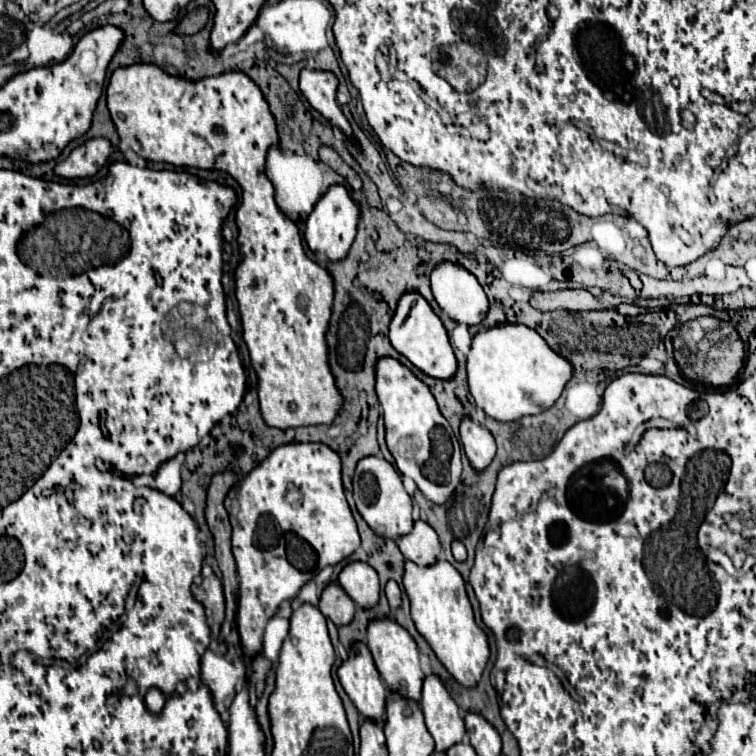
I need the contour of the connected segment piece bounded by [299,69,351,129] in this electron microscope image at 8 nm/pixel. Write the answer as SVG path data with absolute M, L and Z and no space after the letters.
M303 69L299 79L299 89L309 101L309 105L319 111L331 125L337 129L351 129L349 121L341 113L341 107L335 101L337 91L337 77L327 71L311 71Z

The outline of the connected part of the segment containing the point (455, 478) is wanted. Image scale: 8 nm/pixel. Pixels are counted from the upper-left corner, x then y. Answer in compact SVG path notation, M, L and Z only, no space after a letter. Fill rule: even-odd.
M397 359L377 363L377 395L385 413L385 439L401 475L411 477L435 505L445 505L461 479L461 445L441 415L429 387Z

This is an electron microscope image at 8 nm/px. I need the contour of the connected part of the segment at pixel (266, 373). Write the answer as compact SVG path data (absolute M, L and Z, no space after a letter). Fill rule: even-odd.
M131 65L131 67L119 67L113 71L109 87L107 87L107 107L111 113L111 119L117 127L117 133L121 137L121 151L133 149L135 153L139 153L143 159L147 161L165 161L177 167L199 167L199 169L219 169L219 171L227 171L231 177L235 177L243 189L241 193L241 203L237 209L237 227L239 227L239 245L241 245L241 255L243 261L239 263L237 271L235 271L235 283L237 289L234 290L235 297L239 301L239 313L241 313L240 325L243 339L249 347L249 355L251 355L251 363L253 369L259 375L259 403L261 403L261 413L267 425L271 427L279 427L279 429L287 429L287 427L301 427L301 425L319 425L319 423L329 423L335 419L337 409L341 407L341 393L337 393L335 381L333 381L333 373L329 373L329 363L327 363L327 349L325 349L325 329L329 323L329 313L331 313L331 305L333 305L333 279L329 277L329 273L319 267L315 261L311 261L305 255L303 249L303 241L299 237L299 229L297 225L287 219L281 209L275 203L275 191L273 191L273 183L265 177L265 155L267 149L277 145L279 137L277 137L277 127L275 127L275 119L269 111L269 105L261 93L261 89L245 75L239 71L229 71L229 73L221 73L217 77L205 77L201 81L187 81L181 77L171 77L167 75L163 69L159 69L157 65Z

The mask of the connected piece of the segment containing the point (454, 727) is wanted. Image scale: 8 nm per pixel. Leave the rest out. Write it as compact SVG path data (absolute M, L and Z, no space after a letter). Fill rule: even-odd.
M433 675L425 677L421 711L425 715L427 729L435 739L435 751L447 751L455 743L463 741L465 725L459 715L459 707Z

